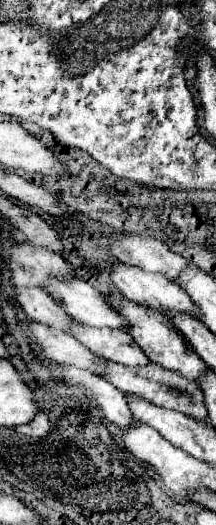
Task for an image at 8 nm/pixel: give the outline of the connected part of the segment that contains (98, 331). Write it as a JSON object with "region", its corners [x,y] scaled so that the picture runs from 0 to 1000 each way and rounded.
{"region":[[[356,617],[338,629],[347,644],[394,655],[431,674],[551,690],[569,697],[681,697],[699,686],[662,674],[644,655],[606,644],[597,632],[514,629],[514,625],[421,625]]]}

